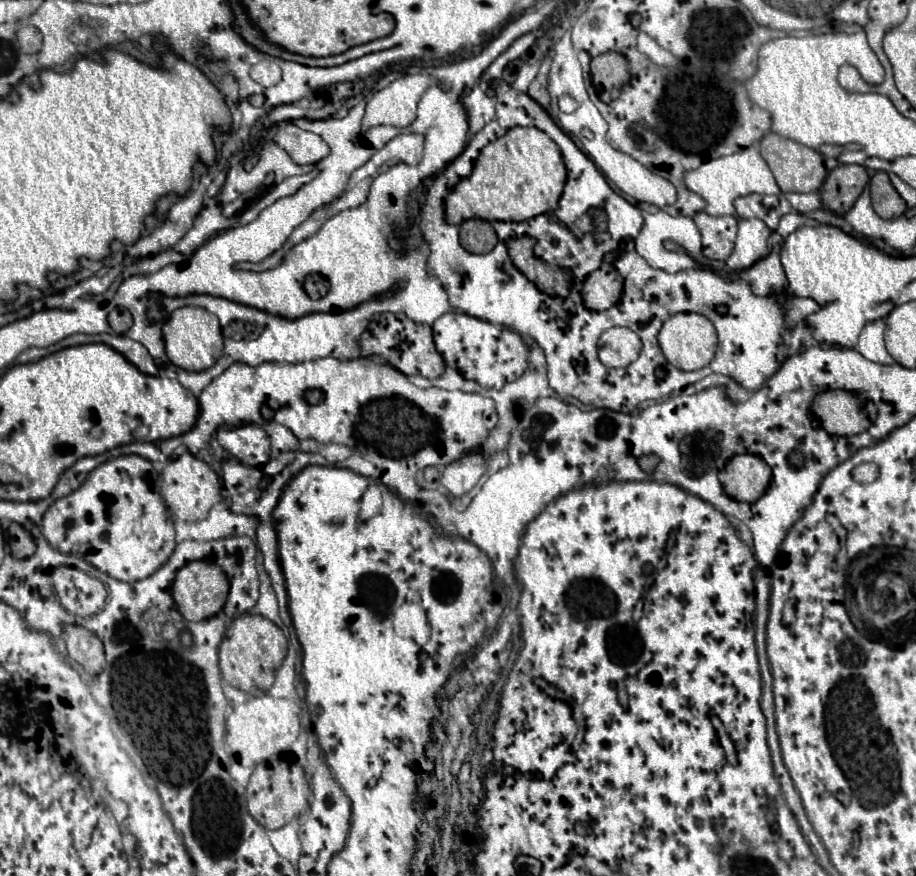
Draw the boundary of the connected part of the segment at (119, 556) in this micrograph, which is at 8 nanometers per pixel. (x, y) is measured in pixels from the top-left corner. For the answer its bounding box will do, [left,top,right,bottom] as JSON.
[42,454,176,582]

